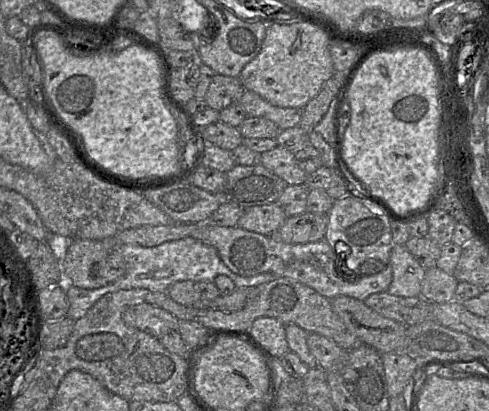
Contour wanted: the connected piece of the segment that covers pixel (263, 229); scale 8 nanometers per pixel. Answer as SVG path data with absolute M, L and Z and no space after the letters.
M278 203L253 206L243 210L237 226L265 236L270 236L288 218Z

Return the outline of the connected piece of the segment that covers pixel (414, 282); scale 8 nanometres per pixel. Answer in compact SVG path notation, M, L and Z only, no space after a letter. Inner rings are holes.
M392 245L389 265L392 267L392 282L387 292L400 297L419 296L426 269L405 245Z

